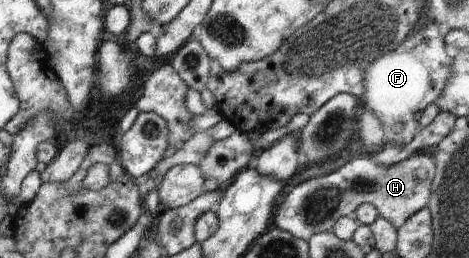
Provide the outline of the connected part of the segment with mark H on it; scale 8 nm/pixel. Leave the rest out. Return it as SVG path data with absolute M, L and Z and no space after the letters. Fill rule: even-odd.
M418 153L392 167L384 167L374 163L370 156L360 156L360 158L354 158L346 163L336 172L310 178L295 186L286 195L284 202L276 207L273 223L276 223L278 228L291 233L294 237L308 241L317 233L332 232L334 224L341 217L352 215L362 204L372 204L378 210L379 216L388 219L398 231L409 217L427 207L434 176L435 163L432 155Z

